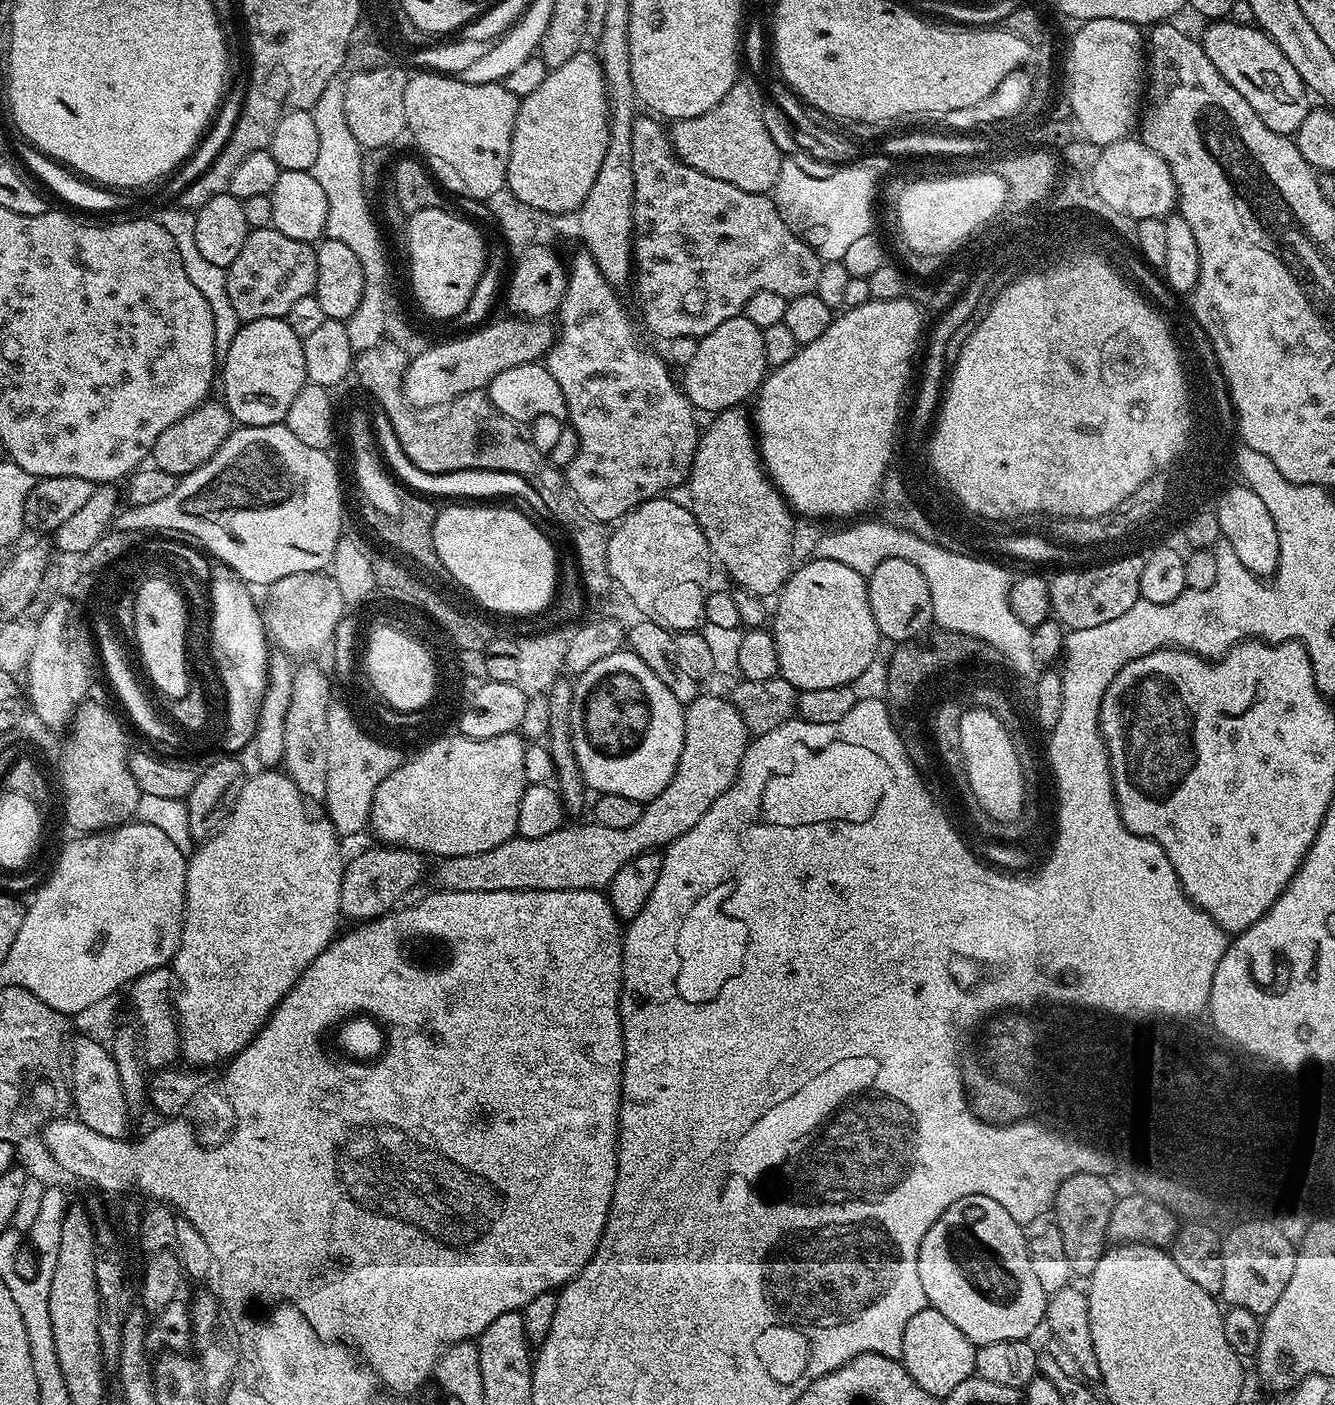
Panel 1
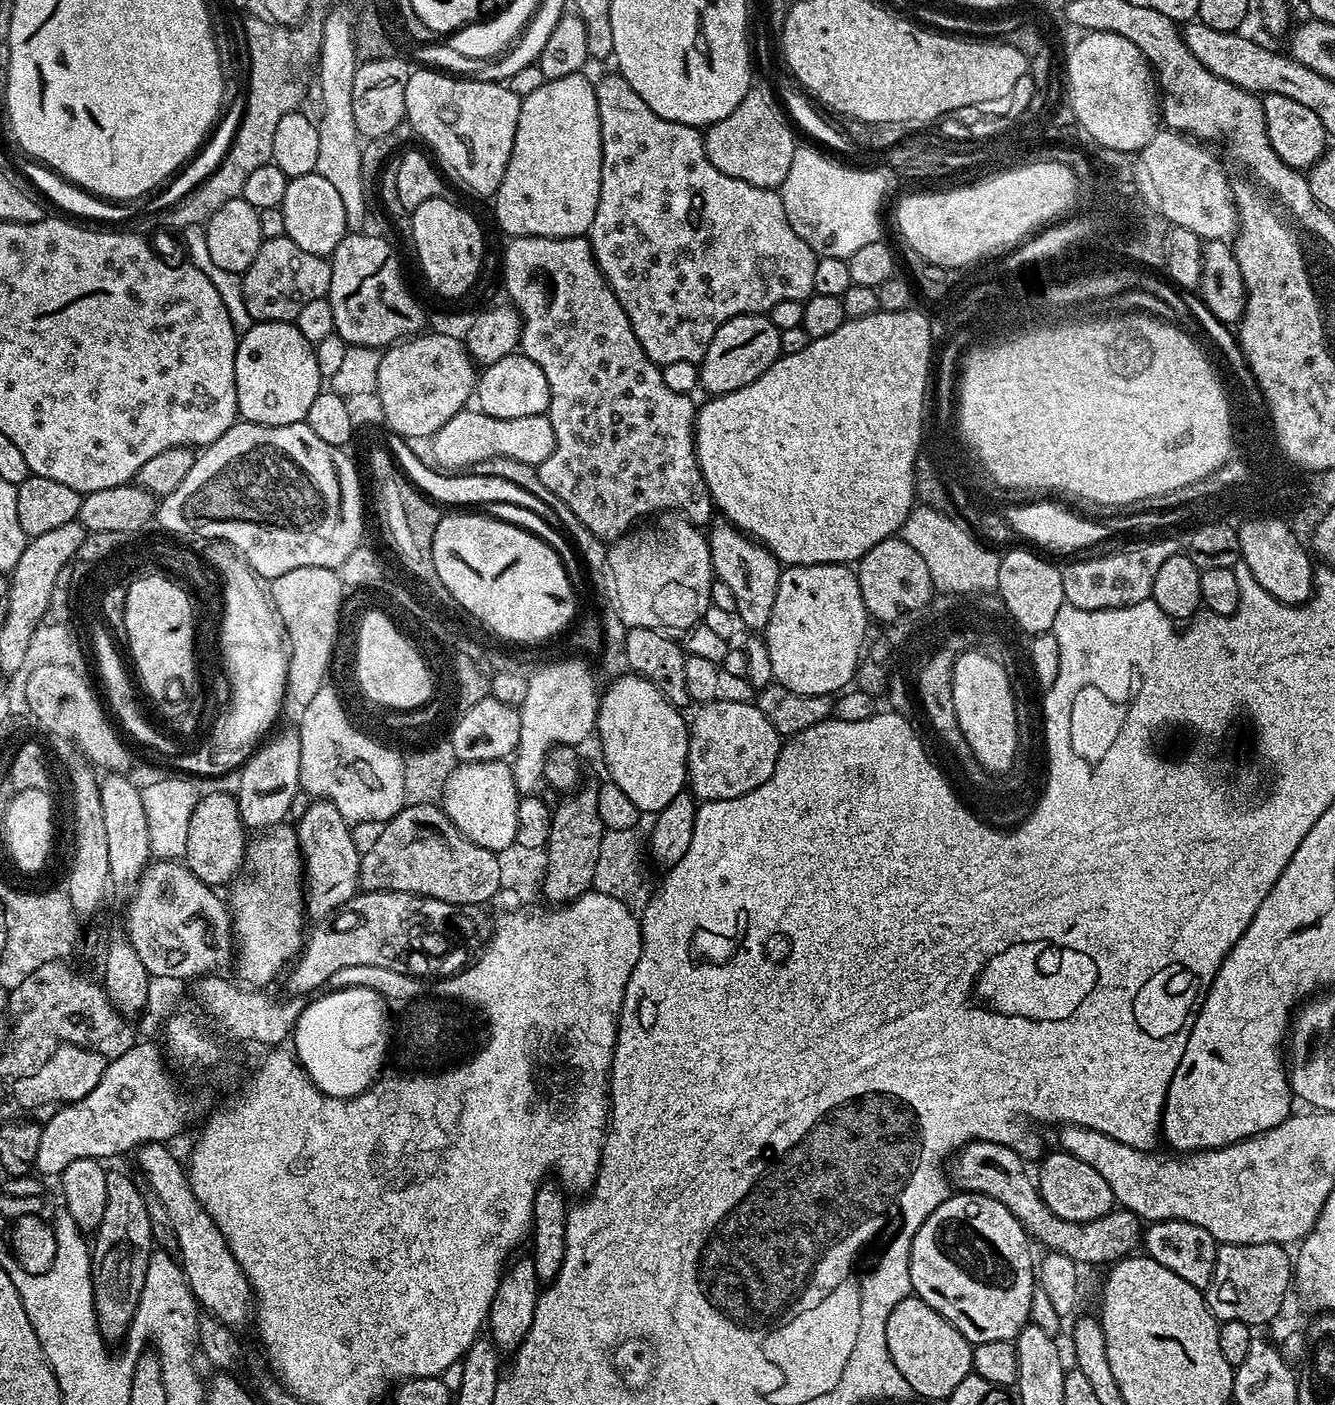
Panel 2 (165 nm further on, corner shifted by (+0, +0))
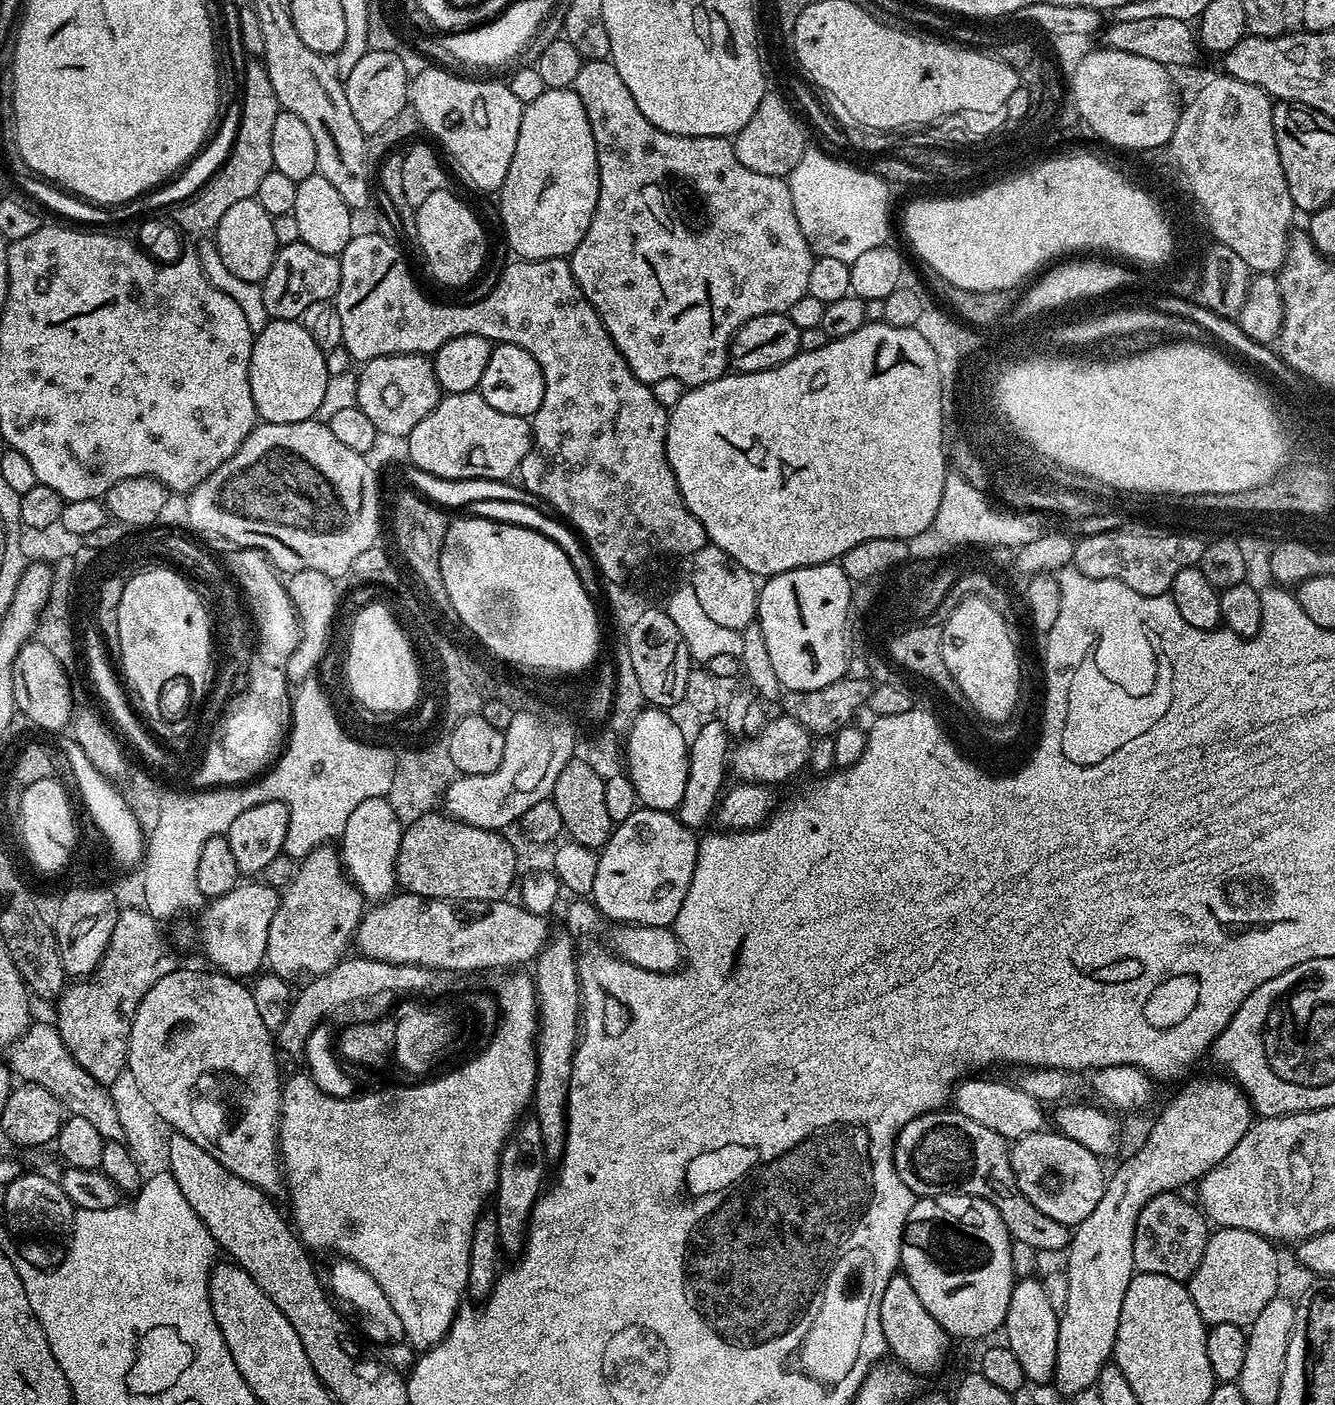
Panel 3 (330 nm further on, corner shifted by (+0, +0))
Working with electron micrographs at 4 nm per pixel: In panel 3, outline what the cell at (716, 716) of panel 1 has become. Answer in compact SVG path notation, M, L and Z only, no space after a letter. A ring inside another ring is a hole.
M780 714L778 718L769 719L768 725L758 736L741 739L741 744L735 745L730 756L730 772L735 779L749 784L767 784L777 786L783 780L796 776L804 768L808 755L812 752L813 737L794 718Z

